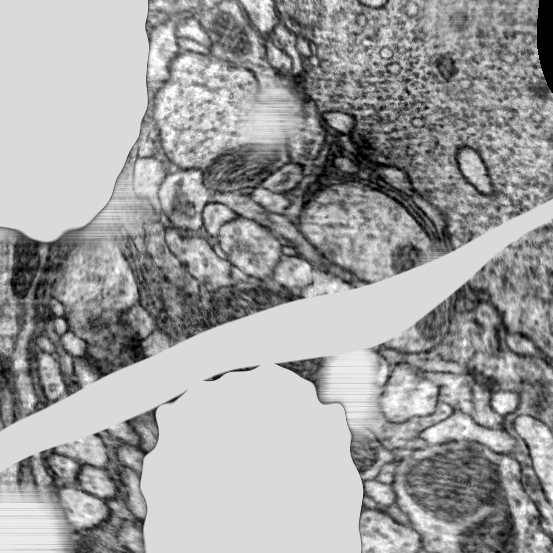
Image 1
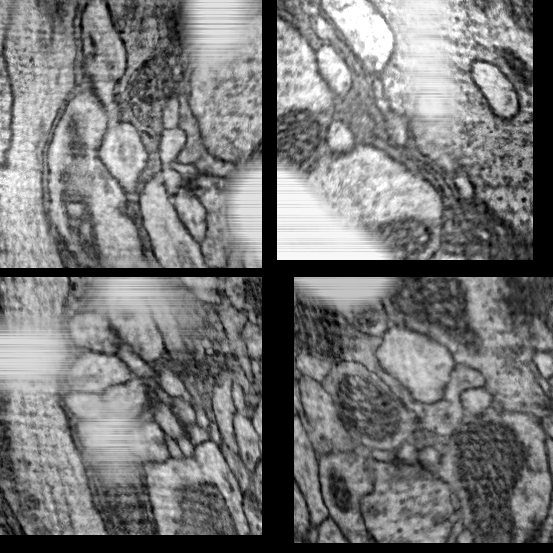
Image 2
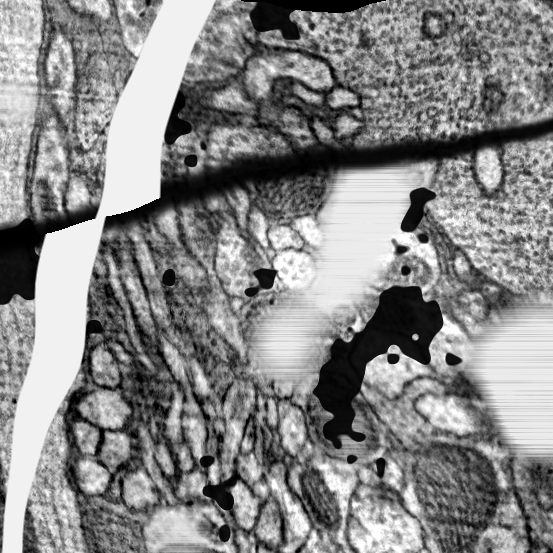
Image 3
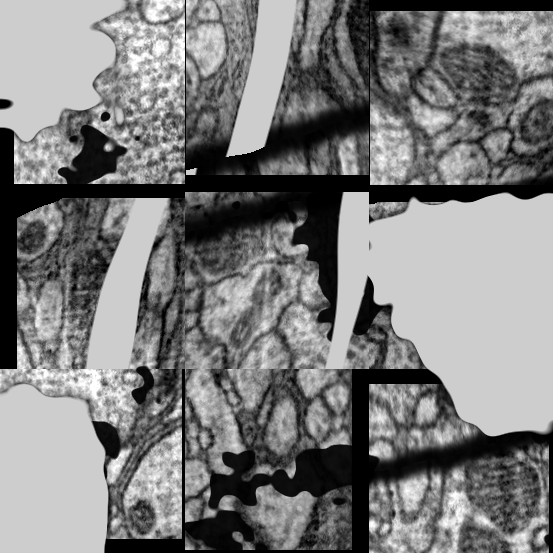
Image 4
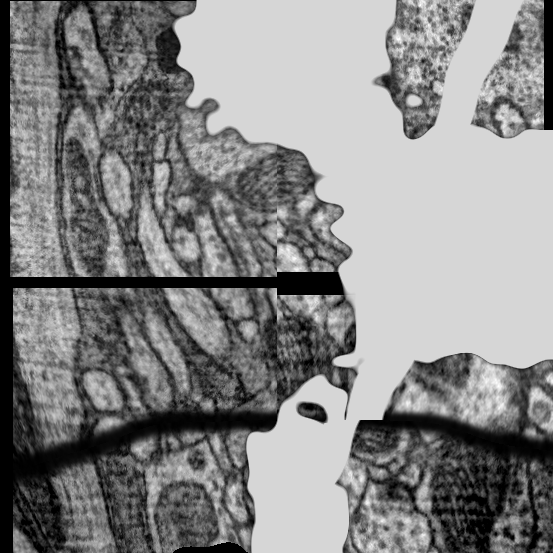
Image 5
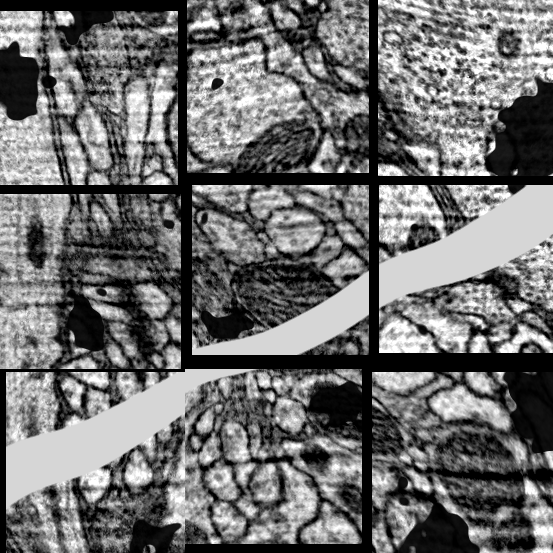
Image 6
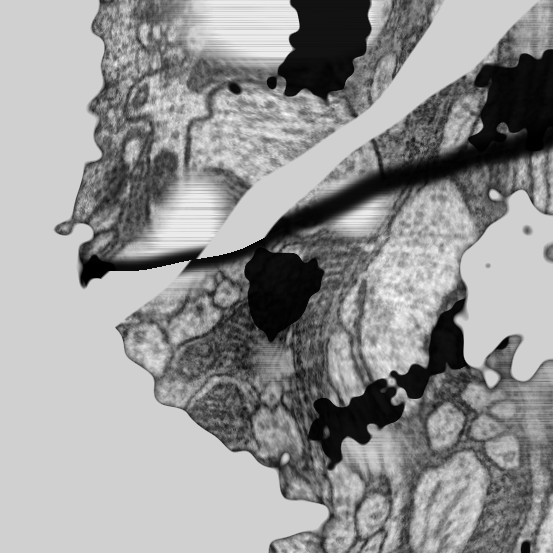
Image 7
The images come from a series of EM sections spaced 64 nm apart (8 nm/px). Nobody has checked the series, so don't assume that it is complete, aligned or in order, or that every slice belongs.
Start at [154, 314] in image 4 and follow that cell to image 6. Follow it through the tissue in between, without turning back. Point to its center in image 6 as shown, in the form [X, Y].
[91, 126]

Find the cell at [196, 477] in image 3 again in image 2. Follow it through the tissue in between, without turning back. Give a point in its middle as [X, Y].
[196, 434]

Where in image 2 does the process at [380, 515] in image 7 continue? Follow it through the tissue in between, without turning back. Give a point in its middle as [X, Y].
[248, 444]

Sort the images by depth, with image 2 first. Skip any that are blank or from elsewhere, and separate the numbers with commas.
2, 5, 3, 6, 1, 4, 7

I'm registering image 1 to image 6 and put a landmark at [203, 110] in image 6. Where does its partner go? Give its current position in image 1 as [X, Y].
[182, 116]

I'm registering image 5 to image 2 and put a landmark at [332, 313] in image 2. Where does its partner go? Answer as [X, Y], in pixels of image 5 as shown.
[326, 351]

